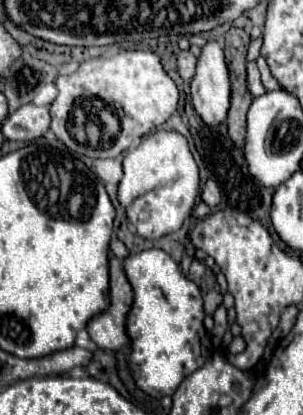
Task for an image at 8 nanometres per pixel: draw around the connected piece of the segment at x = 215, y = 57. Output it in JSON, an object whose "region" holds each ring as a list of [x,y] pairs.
{"region":[[[207,41],[201,47],[197,71],[191,79],[193,107],[205,123],[217,125],[227,117],[229,95],[231,83],[223,49],[219,47],[217,41]]]}

